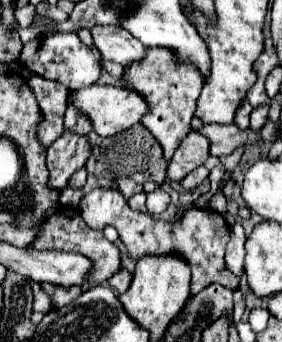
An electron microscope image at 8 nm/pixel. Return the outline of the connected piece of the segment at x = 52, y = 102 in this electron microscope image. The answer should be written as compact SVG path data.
M34 75L28 79L36 101L40 105L42 121L38 123L38 141L42 147L50 147L64 133L64 111L69 89L62 83Z

